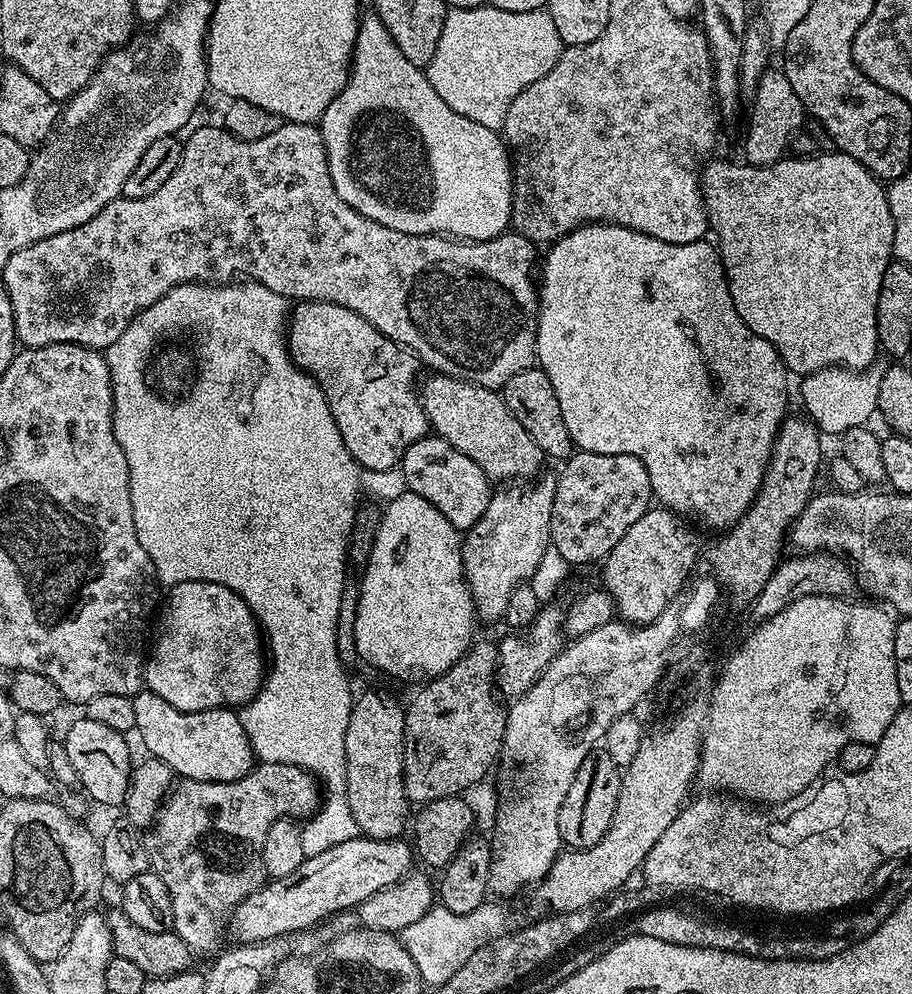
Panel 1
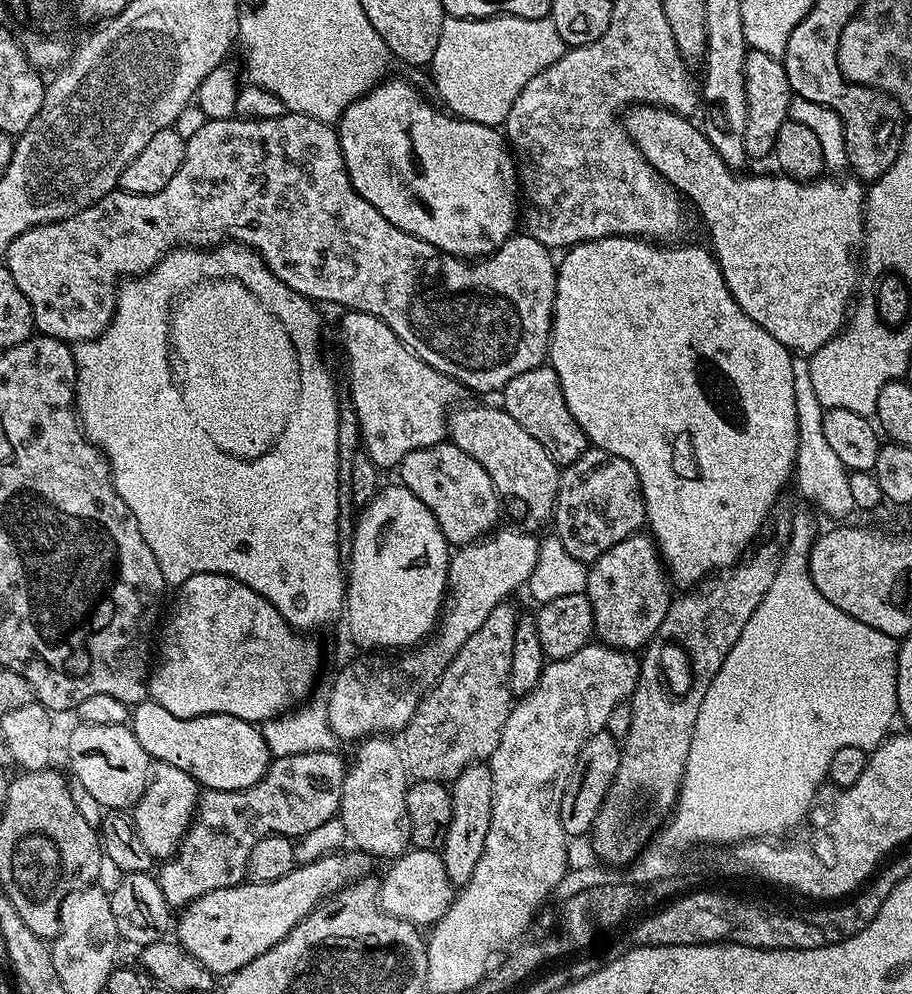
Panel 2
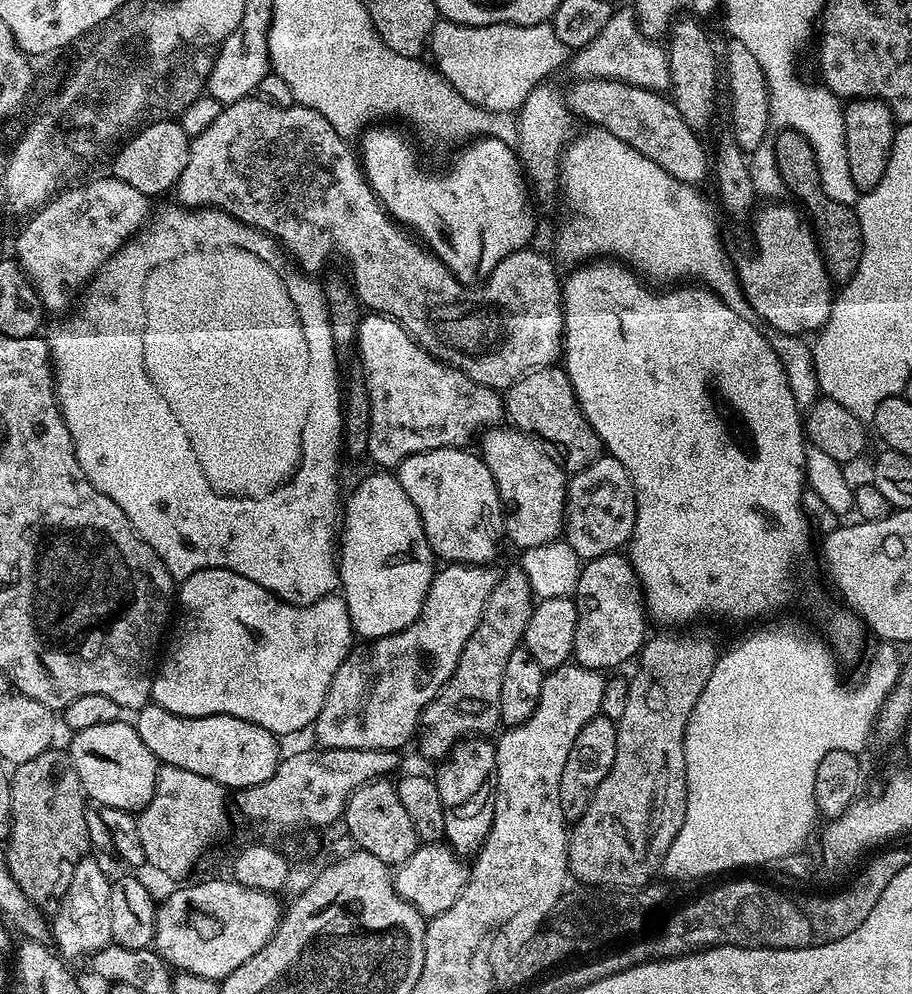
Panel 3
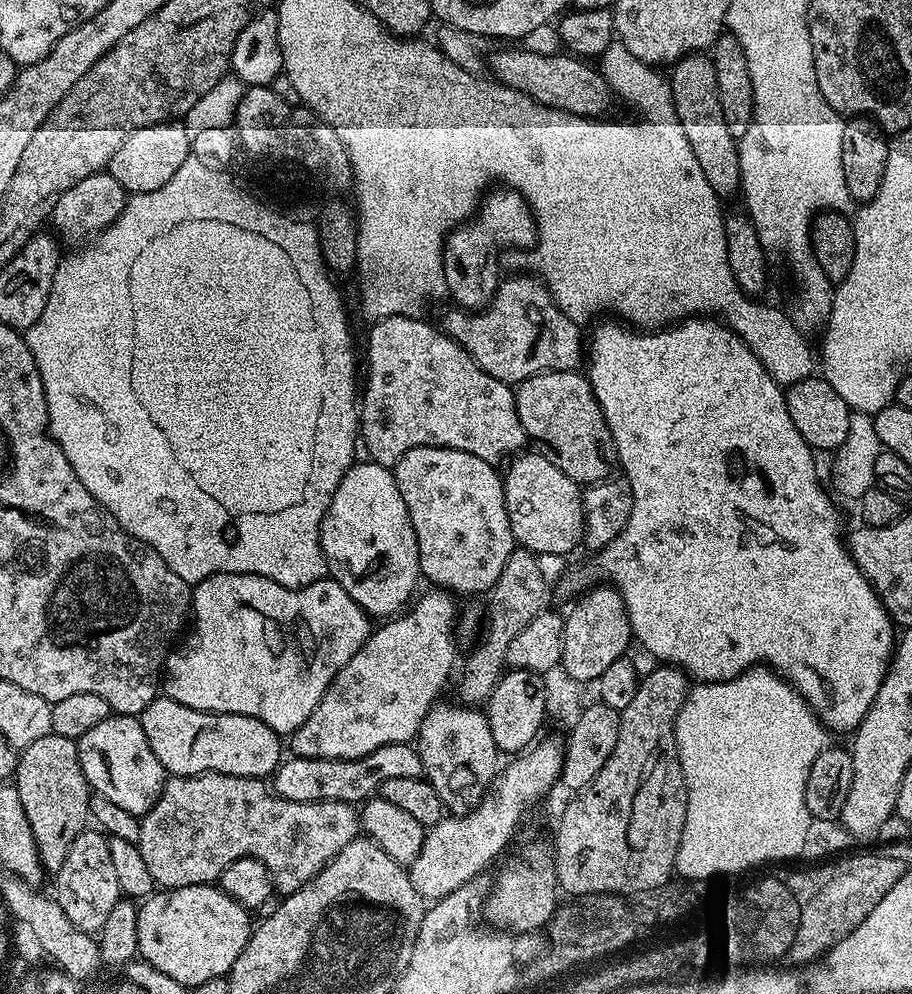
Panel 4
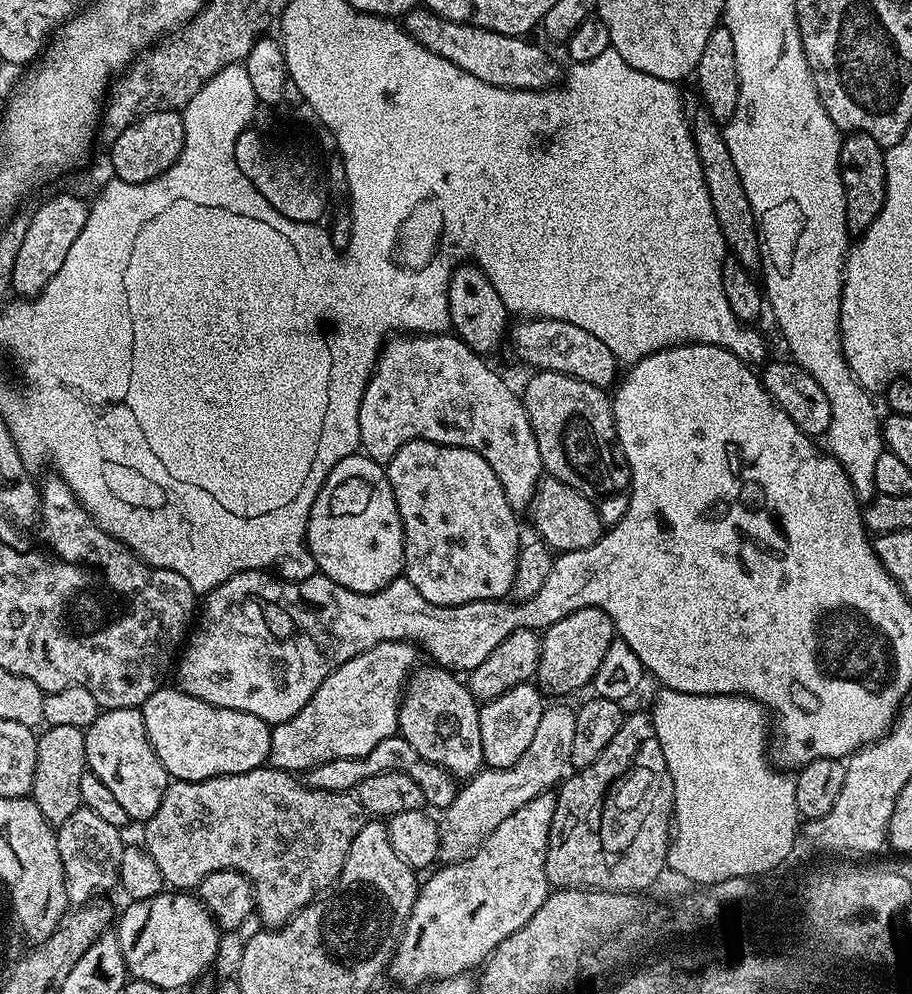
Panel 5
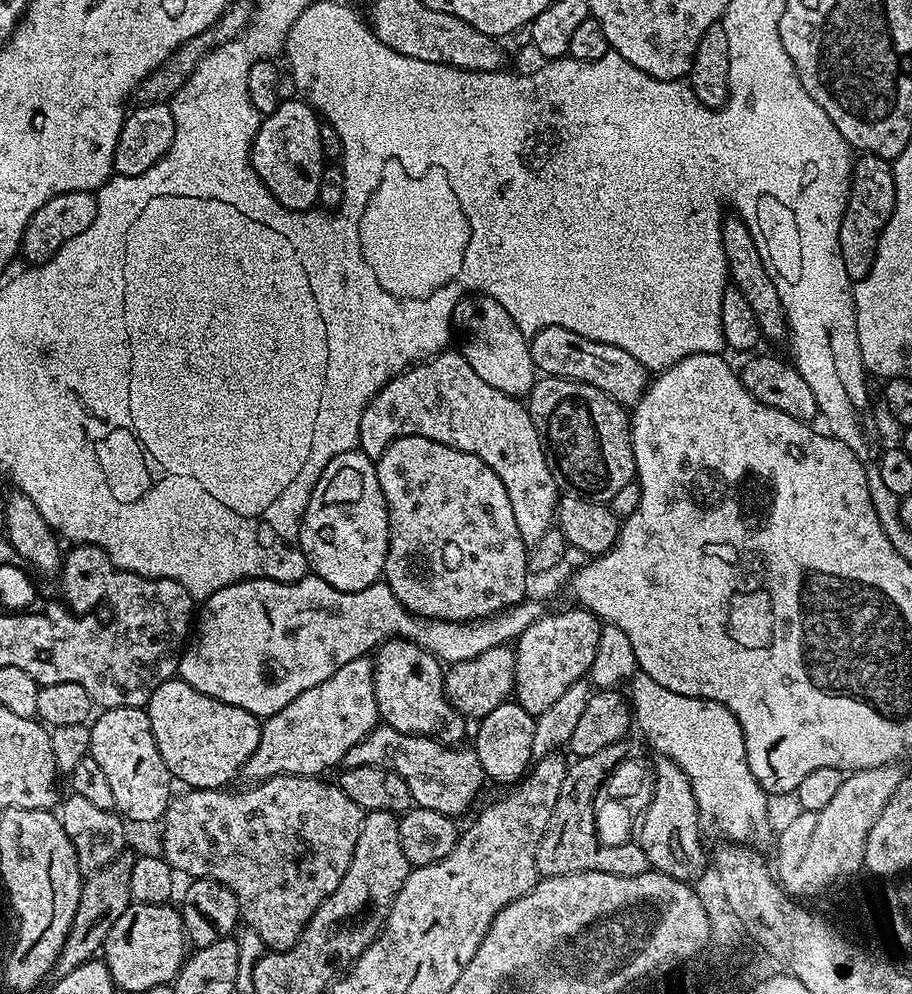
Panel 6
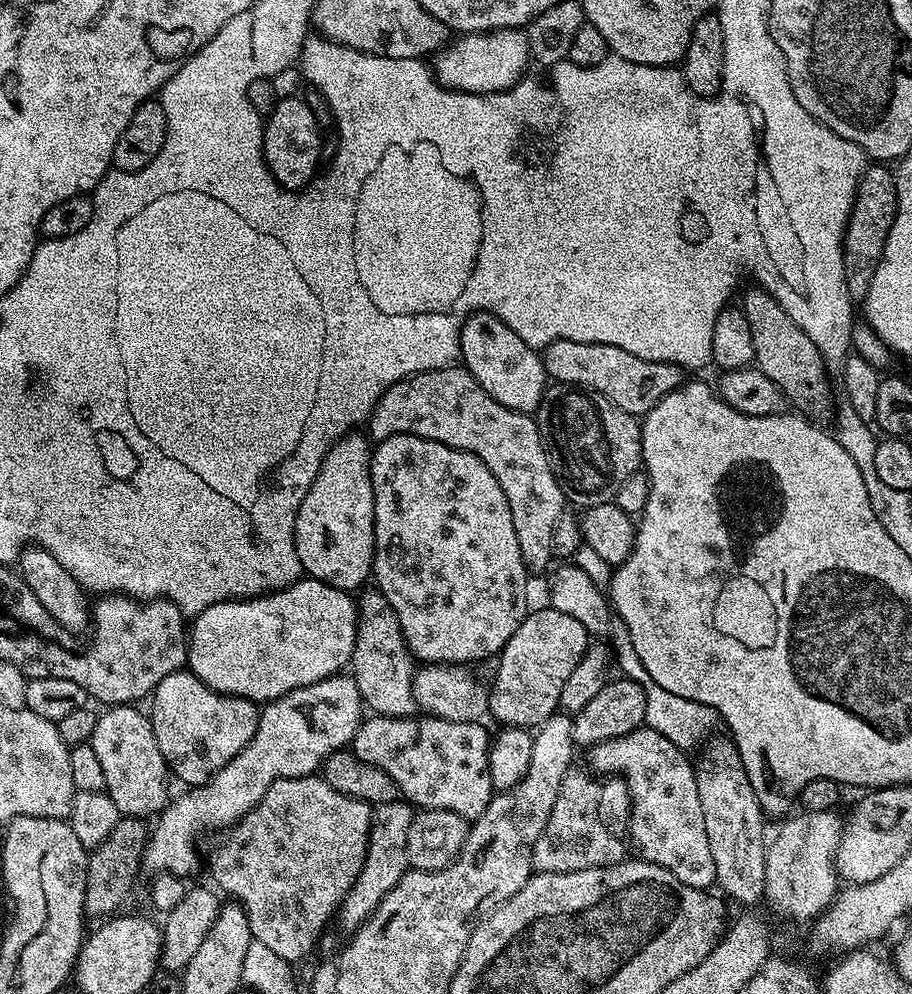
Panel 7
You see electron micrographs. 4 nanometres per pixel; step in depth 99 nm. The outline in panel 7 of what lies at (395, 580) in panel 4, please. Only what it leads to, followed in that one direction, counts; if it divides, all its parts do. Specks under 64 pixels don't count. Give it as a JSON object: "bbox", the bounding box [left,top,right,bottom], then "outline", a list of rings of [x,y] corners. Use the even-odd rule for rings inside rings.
{"bbox":[294,434,374,590],"outline":[[[349,434],[341,438],[340,441],[334,445],[326,454],[326,458],[322,462],[322,466],[318,470],[318,474],[314,478],[314,482],[310,486],[310,490],[306,494],[306,498],[302,498],[302,506],[298,506],[298,514],[294,522],[294,542],[298,550],[298,558],[300,559],[301,569],[311,579],[321,580],[335,588],[343,588],[345,590],[359,589],[364,579],[369,579],[372,576],[372,559],[374,558],[374,490],[372,489],[372,448],[370,447],[370,440],[367,435]]]}

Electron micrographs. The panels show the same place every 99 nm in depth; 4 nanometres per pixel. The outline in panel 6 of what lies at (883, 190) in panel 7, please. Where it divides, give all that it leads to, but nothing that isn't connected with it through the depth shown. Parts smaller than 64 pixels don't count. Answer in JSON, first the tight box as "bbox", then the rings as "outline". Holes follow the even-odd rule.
{"bbox":[838,154,894,282],"outline":[[[860,154],[852,165],[852,181],[848,187],[848,201],[838,234],[842,246],[842,262],[846,262],[848,279],[855,282],[870,272],[878,250],[878,242],[890,214],[894,214],[894,174],[892,164],[880,156]]]}

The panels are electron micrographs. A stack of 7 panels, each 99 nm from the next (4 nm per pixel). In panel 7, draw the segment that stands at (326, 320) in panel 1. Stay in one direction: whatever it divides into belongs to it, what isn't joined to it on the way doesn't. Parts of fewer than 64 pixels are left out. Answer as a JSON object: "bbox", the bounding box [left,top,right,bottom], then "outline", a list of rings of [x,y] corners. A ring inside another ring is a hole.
{"bbox":[366,366,566,573],"outline":[[[449,366],[439,368],[433,372],[418,372],[414,376],[407,376],[398,381],[376,404],[376,409],[366,421],[366,432],[373,441],[379,442],[396,436],[399,432],[411,436],[430,438],[434,442],[442,442],[451,448],[463,452],[473,452],[498,478],[498,486],[506,494],[506,502],[510,502],[510,518],[514,518],[514,534],[518,534],[518,546],[522,550],[522,562],[529,573],[540,572],[548,563],[553,563],[550,537],[554,534],[554,522],[566,510],[564,491],[555,472],[552,471],[552,461],[548,458],[548,449],[544,446],[544,439],[540,436],[540,427],[535,419],[527,412],[510,410],[502,406],[502,402],[494,402],[482,386],[463,366]]]}

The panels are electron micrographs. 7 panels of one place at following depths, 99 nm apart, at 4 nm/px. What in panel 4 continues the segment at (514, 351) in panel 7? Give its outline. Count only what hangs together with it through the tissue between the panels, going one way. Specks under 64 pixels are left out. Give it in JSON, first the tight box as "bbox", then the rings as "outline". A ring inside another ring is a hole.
{"bbox":[444,186,536,310],"outline":[[[503,186],[492,191],[481,199],[472,219],[453,228],[444,241],[444,287],[464,310],[483,310],[492,303],[502,279],[500,248],[528,250],[536,243],[536,219],[519,192]]]}

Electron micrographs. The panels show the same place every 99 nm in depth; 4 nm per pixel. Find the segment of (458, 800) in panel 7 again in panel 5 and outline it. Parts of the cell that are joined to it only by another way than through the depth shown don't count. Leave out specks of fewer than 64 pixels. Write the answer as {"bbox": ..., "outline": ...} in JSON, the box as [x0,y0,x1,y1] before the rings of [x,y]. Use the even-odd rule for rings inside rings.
{"bbox":[306,734,458,810],"outline":[[[399,734],[378,742],[378,746],[374,746],[374,750],[370,750],[370,754],[365,756],[338,758],[330,762],[322,762],[318,766],[308,769],[306,783],[318,790],[351,793],[365,778],[370,778],[370,774],[378,774],[379,772],[410,774],[410,778],[414,778],[414,782],[418,782],[418,787],[422,789],[425,805],[431,806],[433,804],[437,810],[448,808],[450,802],[454,802],[458,791],[458,781],[455,776],[451,776],[442,766],[423,760],[410,746],[410,742],[406,742],[404,737]]]}

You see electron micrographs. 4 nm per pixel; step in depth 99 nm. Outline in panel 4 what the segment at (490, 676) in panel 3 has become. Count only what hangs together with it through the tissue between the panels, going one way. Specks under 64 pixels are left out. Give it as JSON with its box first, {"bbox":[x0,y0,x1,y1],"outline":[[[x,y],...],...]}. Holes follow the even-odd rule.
{"bbox":[459,547,550,706],"outline":[[[513,547],[510,558],[506,558],[506,566],[502,566],[502,574],[498,574],[498,582],[494,582],[491,592],[487,593],[488,616],[486,612],[482,631],[471,645],[472,653],[464,664],[464,673],[460,676],[459,703],[480,706],[487,701],[505,671],[510,642],[514,642],[516,635],[530,626],[535,616],[545,611],[547,604],[544,603],[548,600],[550,585],[542,578],[536,558],[536,553],[528,548]]]}

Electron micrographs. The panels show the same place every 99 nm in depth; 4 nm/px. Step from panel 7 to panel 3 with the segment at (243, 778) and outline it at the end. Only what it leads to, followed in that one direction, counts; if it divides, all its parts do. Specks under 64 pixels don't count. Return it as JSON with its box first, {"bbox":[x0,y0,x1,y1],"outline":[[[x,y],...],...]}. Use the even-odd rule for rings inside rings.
{"bbox":[314,563,498,749],"outline":[[[445,563],[432,577],[432,585],[428,591],[426,602],[420,611],[420,617],[402,631],[383,636],[371,642],[361,643],[348,653],[348,659],[338,666],[338,674],[334,674],[334,682],[330,682],[330,690],[326,694],[326,702],[318,714],[314,725],[315,743],[321,748],[391,748],[403,749],[408,739],[418,732],[420,715],[440,688],[454,674],[454,666],[458,666],[458,658],[462,658],[462,646],[474,634],[474,626],[482,618],[482,610],[486,606],[486,598],[490,598],[490,590],[494,590],[498,579],[495,567],[482,564]]]}

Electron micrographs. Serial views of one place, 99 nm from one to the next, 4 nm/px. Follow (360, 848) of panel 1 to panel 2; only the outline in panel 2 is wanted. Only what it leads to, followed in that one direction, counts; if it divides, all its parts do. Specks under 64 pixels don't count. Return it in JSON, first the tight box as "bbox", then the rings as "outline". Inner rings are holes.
{"bbox":[174,850,374,978],"outline":[[[337,850],[330,856],[324,856],[321,860],[316,860],[312,864],[301,864],[293,868],[290,874],[278,878],[274,882],[245,882],[236,884],[232,888],[223,888],[222,890],[210,890],[210,894],[200,897],[192,904],[186,905],[179,913],[180,921],[175,921],[174,932],[176,928],[175,939],[185,952],[202,962],[217,977],[224,978],[229,974],[238,971],[242,966],[246,966],[254,958],[266,954],[270,946],[282,942],[302,918],[306,918],[310,913],[322,903],[322,901],[340,891],[346,885],[354,880],[363,880],[369,875],[368,872],[374,864],[373,857],[368,853],[359,850],[340,851]]]}

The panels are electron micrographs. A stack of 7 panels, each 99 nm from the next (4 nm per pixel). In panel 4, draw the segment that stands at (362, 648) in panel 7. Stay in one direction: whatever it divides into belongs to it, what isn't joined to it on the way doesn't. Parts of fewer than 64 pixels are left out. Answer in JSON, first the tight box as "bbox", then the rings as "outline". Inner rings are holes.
{"bbox":[414,702,498,813],"outline":[[[459,702],[433,704],[426,718],[422,718],[420,735],[416,737],[414,747],[420,753],[423,775],[432,783],[441,805],[449,813],[473,811],[498,775],[498,753],[490,735],[490,722],[479,707]]]}

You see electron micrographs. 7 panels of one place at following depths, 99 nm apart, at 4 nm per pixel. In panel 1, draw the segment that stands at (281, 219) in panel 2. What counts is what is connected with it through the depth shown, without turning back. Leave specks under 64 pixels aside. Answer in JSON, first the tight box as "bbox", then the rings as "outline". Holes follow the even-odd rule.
{"bbox":[2,122,540,390],"outline":[[[286,122],[278,130],[274,130],[274,134],[266,134],[266,138],[257,140],[240,140],[237,136],[230,135],[223,126],[200,128],[197,132],[191,132],[187,133],[188,140],[183,141],[184,153],[178,162],[178,170],[174,170],[174,174],[170,174],[170,178],[166,178],[163,186],[154,190],[150,198],[111,200],[106,206],[102,206],[102,210],[98,210],[98,214],[94,214],[94,218],[90,218],[90,222],[82,222],[82,226],[74,226],[74,230],[42,238],[42,242],[34,242],[8,259],[2,269],[2,278],[6,282],[6,290],[10,294],[14,310],[16,339],[24,348],[81,344],[87,348],[106,350],[114,342],[118,342],[118,338],[122,338],[122,330],[130,326],[137,312],[154,306],[158,298],[162,298],[178,285],[231,284],[247,278],[257,280],[262,286],[282,294],[292,302],[321,300],[346,306],[346,310],[354,310],[354,314],[366,318],[366,322],[386,334],[386,338],[390,338],[401,348],[407,348],[421,365],[429,364],[431,371],[441,376],[455,376],[458,380],[469,380],[483,388],[500,390],[514,374],[533,367],[536,359],[536,316],[540,313],[540,298],[538,284],[534,279],[538,268],[538,248],[531,240],[511,230],[489,240],[457,240],[441,235],[411,236],[405,232],[390,230],[390,226],[382,226],[366,218],[358,210],[346,206],[342,198],[338,198],[338,190],[334,190],[334,182],[330,178],[322,134],[319,127],[312,122]]]}

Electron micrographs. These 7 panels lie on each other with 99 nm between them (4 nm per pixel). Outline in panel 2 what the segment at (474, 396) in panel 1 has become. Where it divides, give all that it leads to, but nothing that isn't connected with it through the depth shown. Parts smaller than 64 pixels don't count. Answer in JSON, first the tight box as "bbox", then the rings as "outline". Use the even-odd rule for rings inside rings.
{"bbox":[448,404,561,533],"outline":[[[488,404],[464,407],[457,407],[448,421],[451,443],[456,444],[458,450],[466,450],[466,454],[470,454],[486,474],[490,474],[496,493],[501,501],[506,502],[507,515],[509,512],[523,531],[539,533],[539,528],[553,519],[556,510],[561,465],[556,464],[542,442],[526,434],[526,430],[522,430],[503,407],[491,408]]]}

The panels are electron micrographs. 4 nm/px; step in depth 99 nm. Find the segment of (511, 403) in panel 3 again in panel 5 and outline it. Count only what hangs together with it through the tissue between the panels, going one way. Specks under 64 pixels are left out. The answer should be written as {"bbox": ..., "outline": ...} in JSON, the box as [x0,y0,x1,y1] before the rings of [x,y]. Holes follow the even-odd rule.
{"bbox":[522,371,632,498],"outline":[[[537,371],[522,388],[524,409],[530,418],[545,473],[589,498],[612,496],[629,487],[632,472],[616,437],[609,393],[590,382],[557,372]]]}

